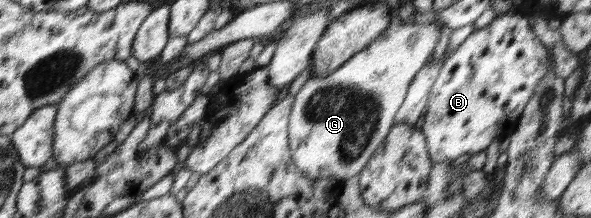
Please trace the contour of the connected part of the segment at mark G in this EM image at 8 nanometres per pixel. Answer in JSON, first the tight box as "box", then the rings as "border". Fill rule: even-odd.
{"box":[288,17,441,184],"border":[[[392,17],[390,25],[368,47],[352,55],[330,75],[309,78],[295,95],[289,115],[288,139],[295,166],[308,177],[338,179],[343,184],[359,174],[371,155],[386,139],[392,126],[397,123],[396,112],[402,105],[412,78],[432,60],[432,53],[441,37],[439,21],[431,23],[402,23]]]}

